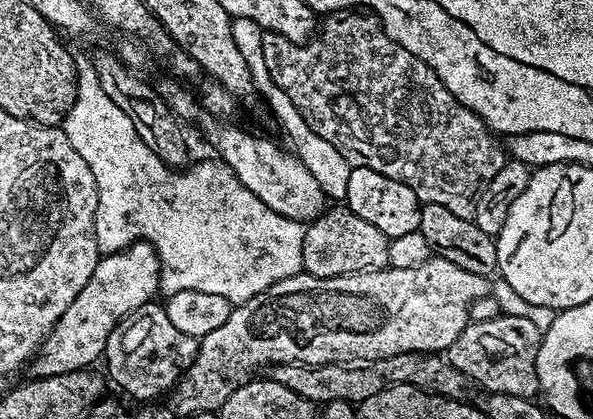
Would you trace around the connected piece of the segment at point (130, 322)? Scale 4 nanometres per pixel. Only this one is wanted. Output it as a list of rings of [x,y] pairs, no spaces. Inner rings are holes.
[[[159,301],[147,302],[123,319],[114,328],[114,332],[110,332],[110,340],[106,344],[103,357],[103,361],[108,362],[107,377],[111,381],[113,378],[132,398],[167,395],[194,360],[197,345],[197,339],[174,328],[170,316],[166,316]]]

